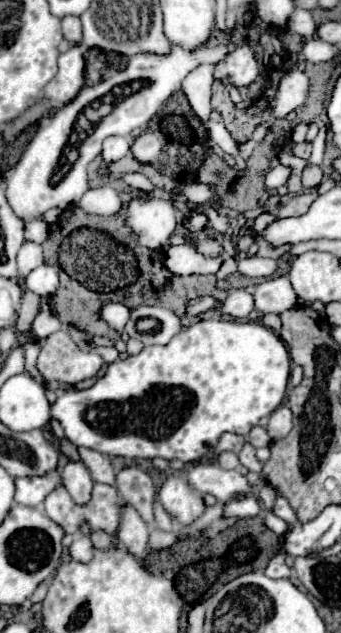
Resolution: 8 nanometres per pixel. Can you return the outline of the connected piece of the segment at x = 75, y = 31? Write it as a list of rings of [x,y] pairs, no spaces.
[[[63,17],[61,19],[61,23],[63,23],[63,35],[65,35],[65,39],[69,41],[69,43],[79,43],[81,41],[81,21],[79,21],[79,17]]]

